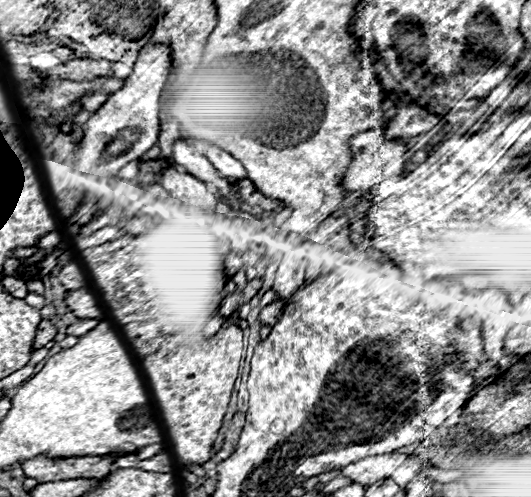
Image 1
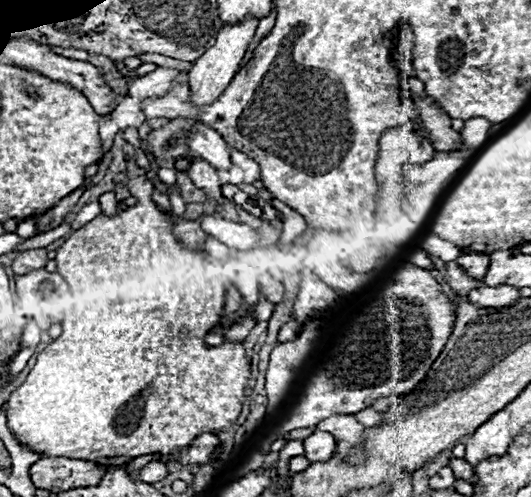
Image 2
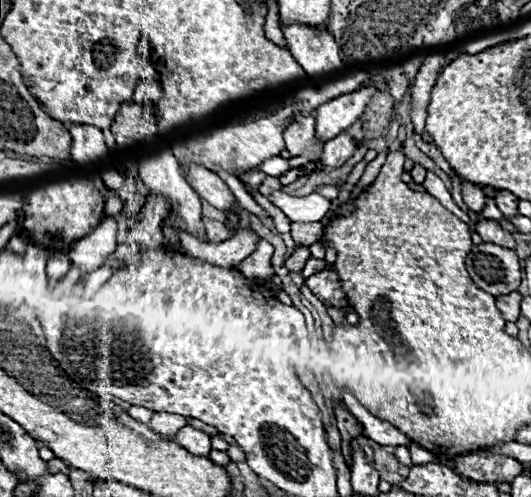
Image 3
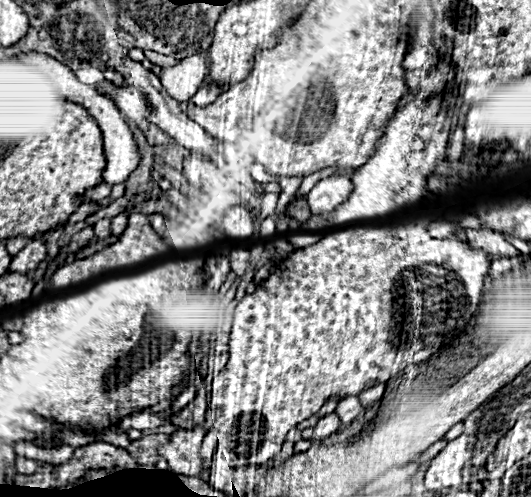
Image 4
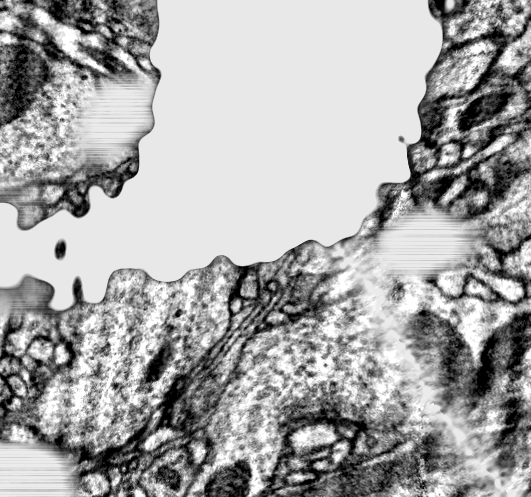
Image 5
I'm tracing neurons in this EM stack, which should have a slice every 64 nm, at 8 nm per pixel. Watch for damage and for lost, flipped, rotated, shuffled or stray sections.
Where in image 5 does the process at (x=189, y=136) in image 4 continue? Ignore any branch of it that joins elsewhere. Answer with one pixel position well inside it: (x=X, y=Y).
(x=106, y=59)

